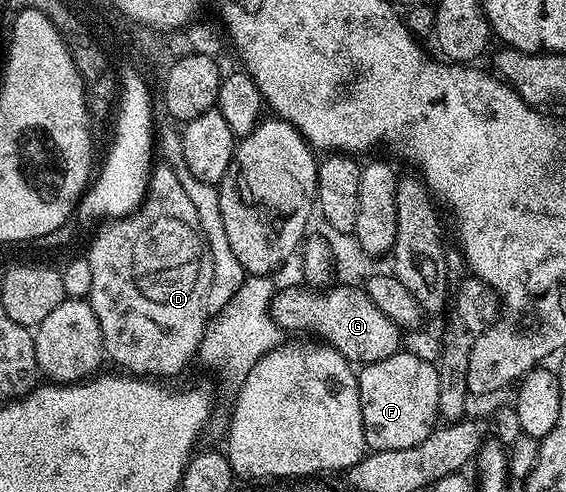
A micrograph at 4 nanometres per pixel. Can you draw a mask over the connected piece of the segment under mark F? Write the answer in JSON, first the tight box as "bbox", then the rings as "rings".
{"bbox":[357,350,439,452],"rings":[[[400,350],[396,354],[392,354],[388,358],[384,358],[375,364],[365,365],[357,373],[358,389],[360,390],[360,406],[362,407],[362,417],[364,418],[364,434],[366,435],[366,443],[375,452],[380,450],[404,450],[408,446],[416,446],[420,442],[424,442],[424,438],[428,438],[428,434],[433,432],[436,425],[439,423],[438,415],[438,370],[435,365],[423,364],[420,358],[416,358],[416,354]]]}

